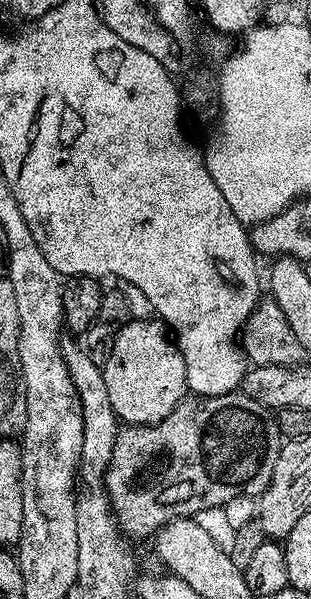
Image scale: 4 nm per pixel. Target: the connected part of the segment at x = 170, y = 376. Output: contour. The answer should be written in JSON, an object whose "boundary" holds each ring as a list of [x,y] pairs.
{"boundary":[[[156,318],[129,319],[122,330],[118,330],[102,371],[110,406],[117,421],[125,425],[162,422],[189,395],[186,362],[169,329]]]}

